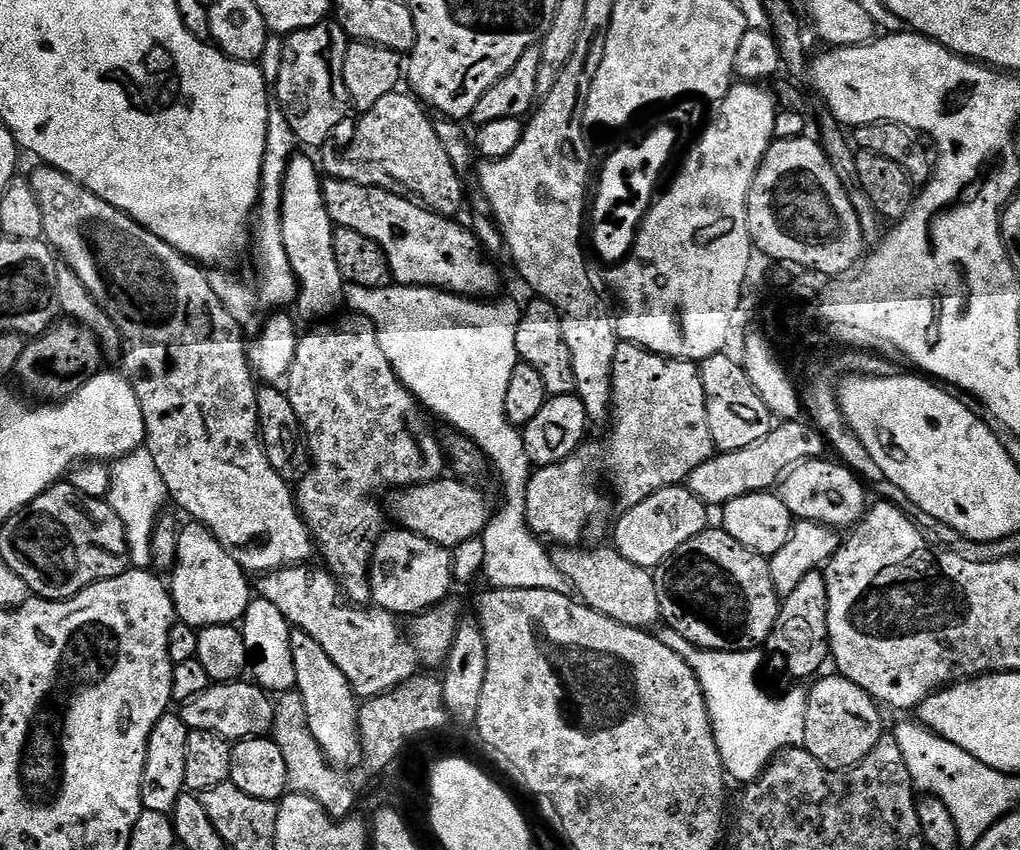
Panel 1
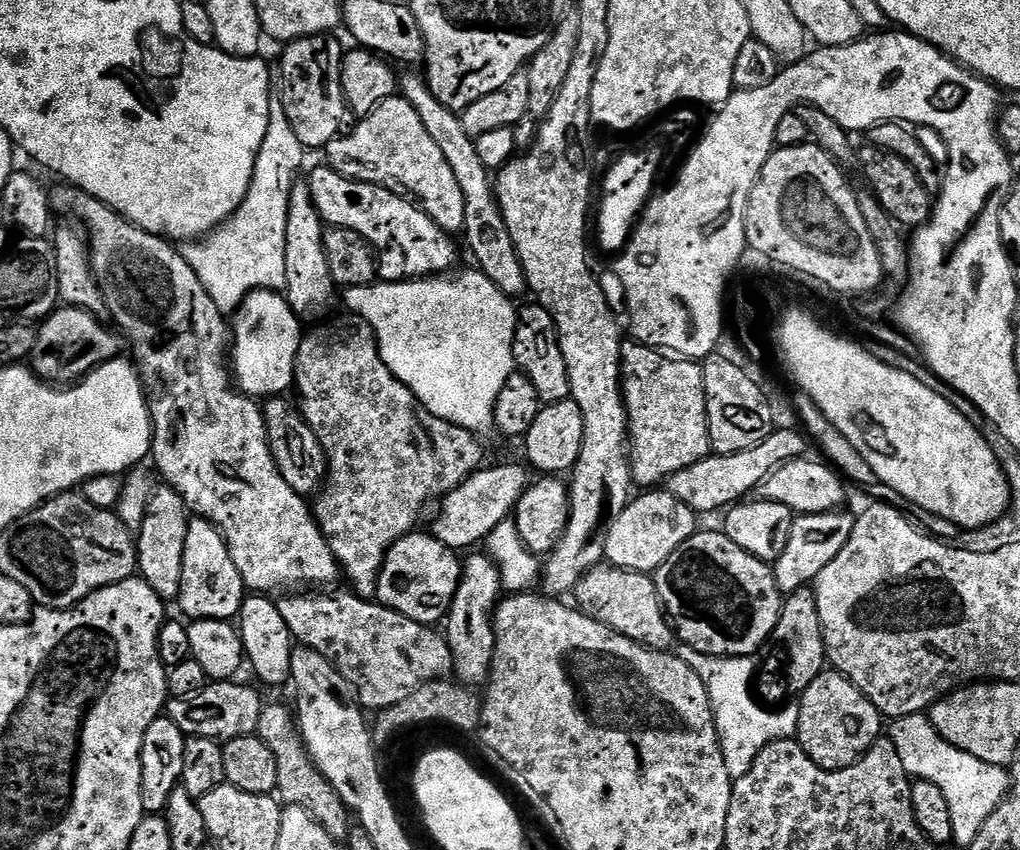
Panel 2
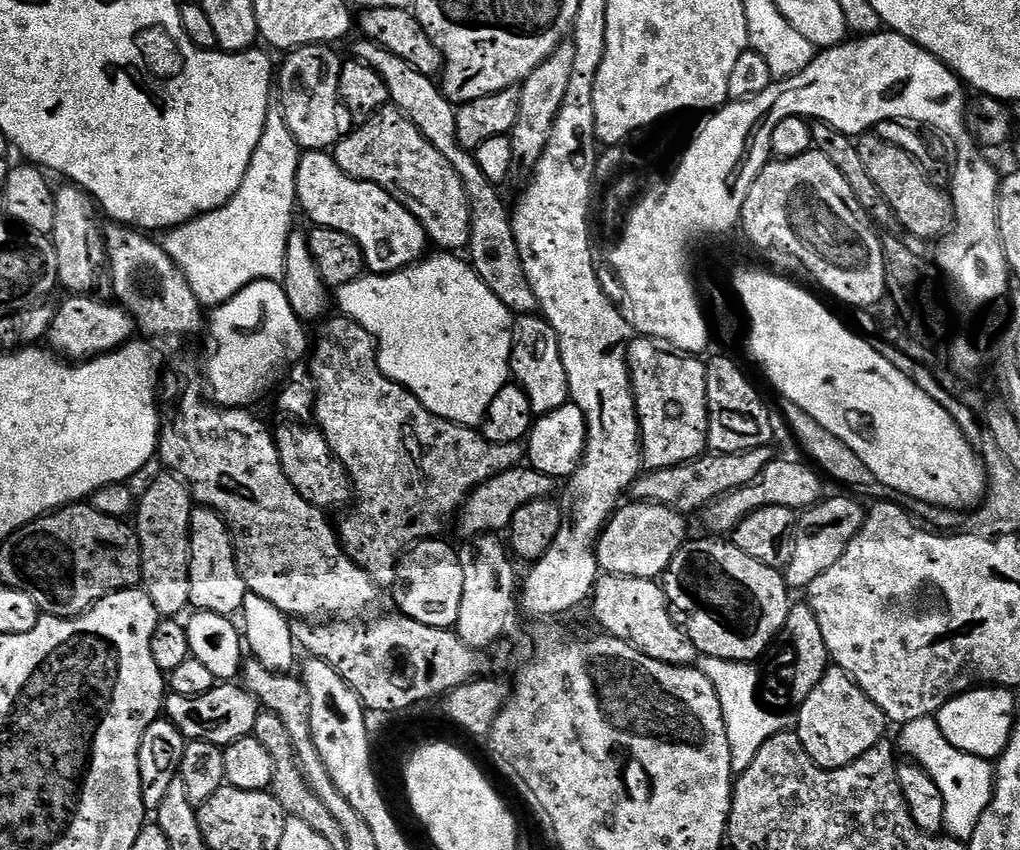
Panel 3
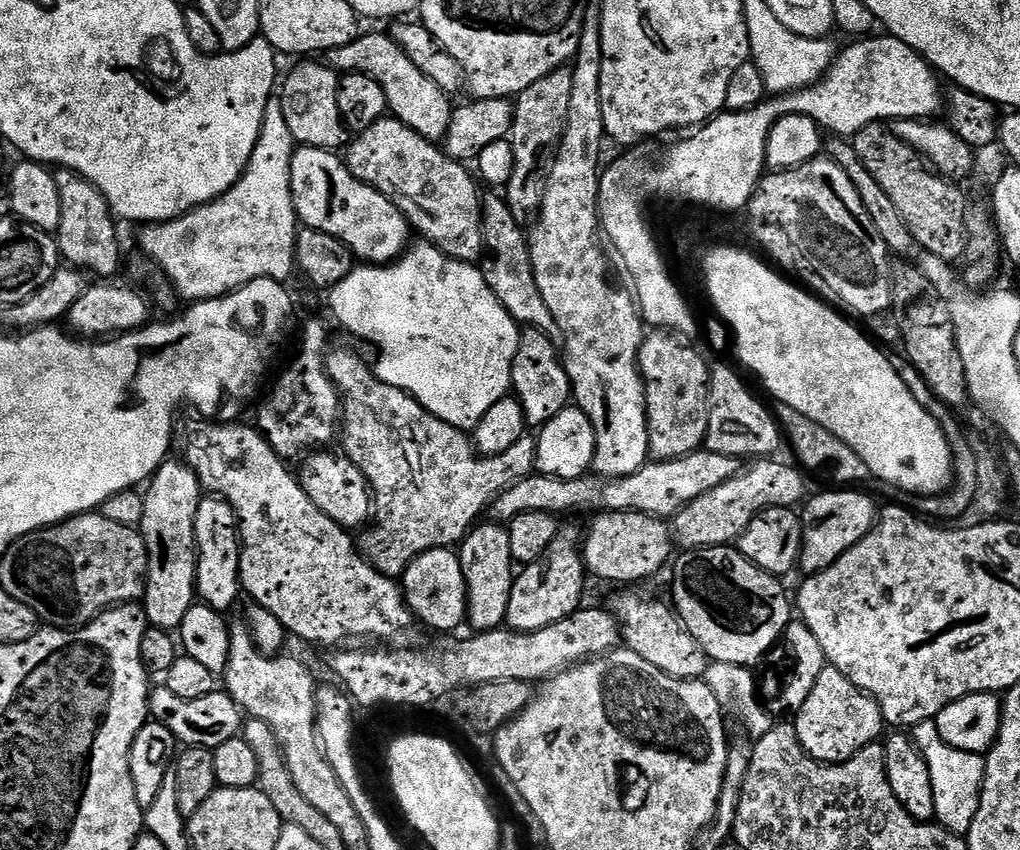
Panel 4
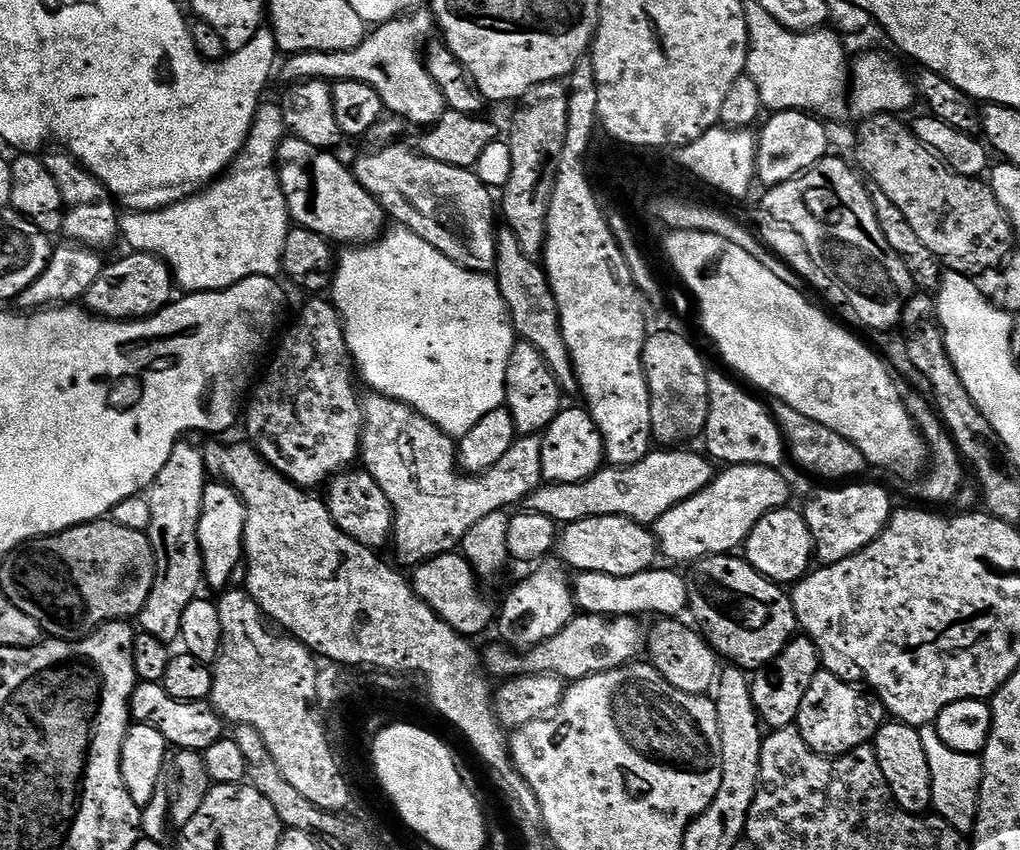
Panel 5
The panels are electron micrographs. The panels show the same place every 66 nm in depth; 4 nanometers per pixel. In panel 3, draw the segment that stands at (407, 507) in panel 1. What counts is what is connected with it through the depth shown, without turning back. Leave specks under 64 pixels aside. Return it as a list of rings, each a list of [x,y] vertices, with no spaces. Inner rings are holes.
[[[517,466],[502,474],[490,477],[487,482],[473,488],[468,494],[464,507],[458,513],[461,537],[486,536],[500,534],[511,525],[514,514],[535,500],[543,500],[553,495],[557,481],[553,477],[535,472],[531,466]]]

